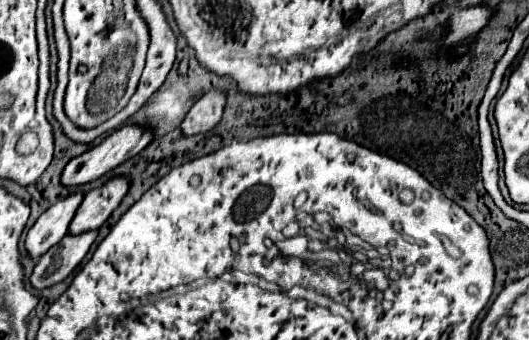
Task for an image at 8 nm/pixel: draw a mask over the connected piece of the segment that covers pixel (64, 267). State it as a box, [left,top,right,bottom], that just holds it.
[29,232,97,290]

